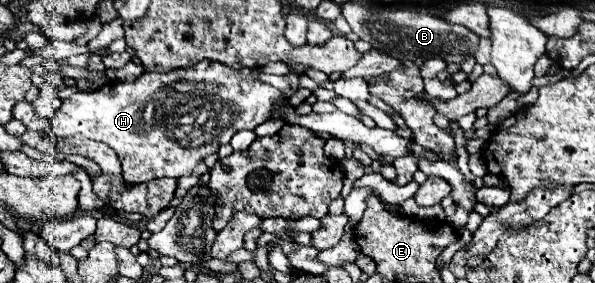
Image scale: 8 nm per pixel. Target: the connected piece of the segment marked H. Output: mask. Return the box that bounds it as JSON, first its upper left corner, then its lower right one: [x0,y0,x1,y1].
[52,60,410,184]

